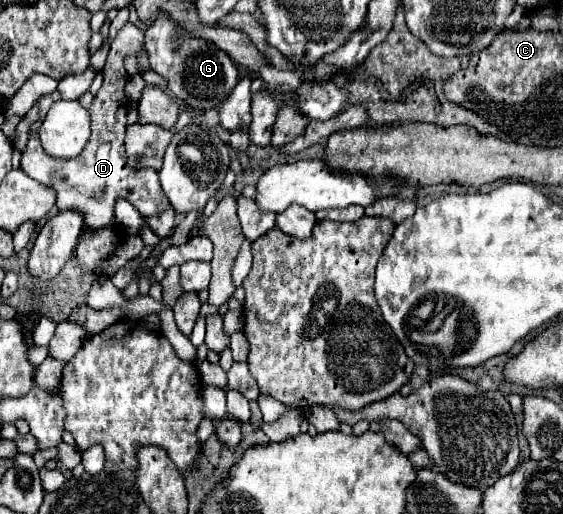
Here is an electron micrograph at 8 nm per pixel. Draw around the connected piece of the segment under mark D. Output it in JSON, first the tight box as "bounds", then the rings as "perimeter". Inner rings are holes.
{"bounds":[22,22,170,232],"perimeter":[[[128,22],[118,32],[118,36],[114,38],[110,46],[110,54],[102,70],[104,84],[100,86],[92,106],[88,108],[92,118],[92,136],[80,156],[72,160],[50,158],[42,150],[36,134],[30,134],[28,146],[22,154],[22,170],[34,180],[42,184],[50,184],[58,192],[58,202],[56,202],[58,210],[76,210],[76,212],[82,210],[84,232],[92,232],[110,224],[110,220],[114,220],[114,200],[118,198],[128,200],[144,218],[170,208],[170,202],[166,200],[166,194],[160,186],[158,172],[150,168],[136,170],[136,168],[130,168],[126,162],[124,136],[126,136],[126,102],[128,100],[124,94],[124,86],[128,80],[128,74],[124,68],[124,58],[136,56],[138,50],[142,48],[144,48],[144,32],[138,26]]]}

